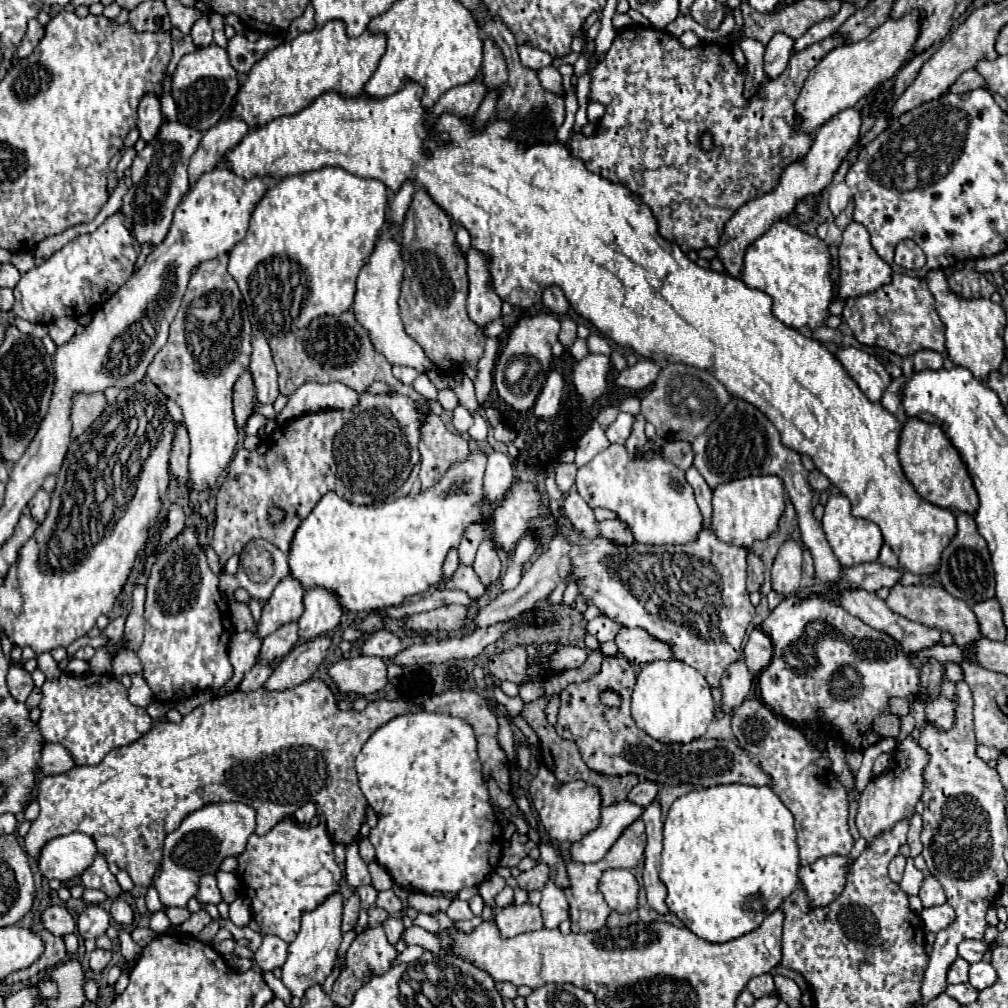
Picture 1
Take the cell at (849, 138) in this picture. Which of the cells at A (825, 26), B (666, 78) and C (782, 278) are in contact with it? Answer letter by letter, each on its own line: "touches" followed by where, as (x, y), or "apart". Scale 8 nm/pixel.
A: apart
B: touches (764, 193)
C: touches (753, 242)

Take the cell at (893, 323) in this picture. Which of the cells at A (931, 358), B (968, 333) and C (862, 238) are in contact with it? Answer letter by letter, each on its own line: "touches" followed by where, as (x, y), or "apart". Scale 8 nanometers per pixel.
A: touches (929, 349)
B: touches (937, 314)
C: touches (872, 291)

